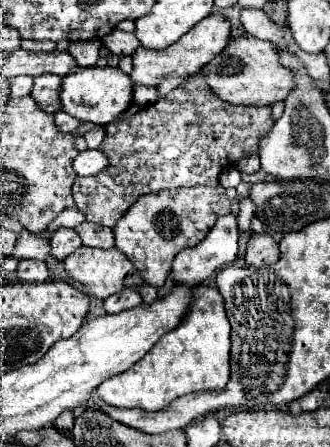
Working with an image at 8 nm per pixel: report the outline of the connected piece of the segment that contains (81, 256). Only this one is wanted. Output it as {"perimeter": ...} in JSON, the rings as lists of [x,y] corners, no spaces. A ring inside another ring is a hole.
{"perimeter":[[[80,246],[76,252],[72,252],[66,260],[64,260],[66,272],[70,278],[74,278],[76,282],[80,282],[86,290],[90,290],[96,298],[108,298],[116,292],[120,292],[122,288],[134,288],[140,291],[140,295],[144,304],[152,304],[158,298],[158,289],[152,287],[138,274],[138,270],[134,268],[134,264],[130,264],[130,260],[118,252],[118,248],[110,248],[110,250],[100,250],[100,248],[88,248],[88,246]]]}

